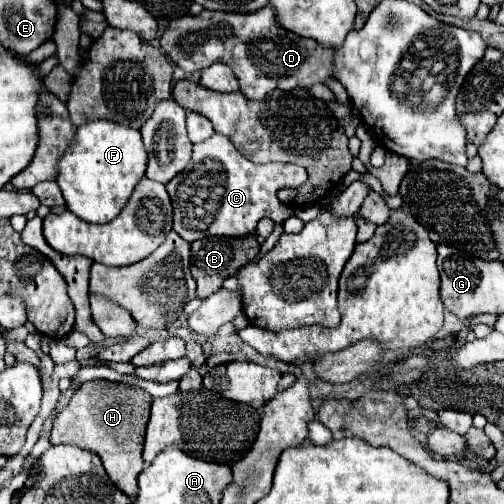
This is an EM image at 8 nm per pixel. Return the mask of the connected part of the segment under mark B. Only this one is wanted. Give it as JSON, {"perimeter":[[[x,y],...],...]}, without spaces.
{"perimeter":[[[257,235],[245,237],[203,237],[191,243],[191,273],[197,281],[197,295],[201,299],[221,289],[221,283],[231,275],[235,275],[243,265],[247,265],[259,253]]]}

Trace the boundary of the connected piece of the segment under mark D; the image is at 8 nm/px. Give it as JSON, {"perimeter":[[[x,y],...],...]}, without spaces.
{"perimeter":[[[265,7],[257,13],[221,13],[203,11],[203,15],[185,15],[173,19],[161,35],[161,47],[175,65],[193,73],[201,71],[215,61],[233,69],[239,89],[245,97],[259,101],[273,89],[297,89],[311,87],[315,83],[327,83],[333,79],[333,47],[323,47],[315,39],[299,37],[291,31],[283,31],[277,23],[273,7]]]}

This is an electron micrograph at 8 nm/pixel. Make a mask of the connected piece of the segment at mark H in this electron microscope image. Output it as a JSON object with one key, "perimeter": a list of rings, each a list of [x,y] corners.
{"perimeter":[[[103,379],[83,383],[69,405],[57,415],[51,431],[51,443],[71,443],[81,449],[93,451],[101,457],[109,479],[131,499],[137,495],[137,475],[143,471],[143,439],[149,421],[149,407],[153,397],[125,383],[111,383]]]}

